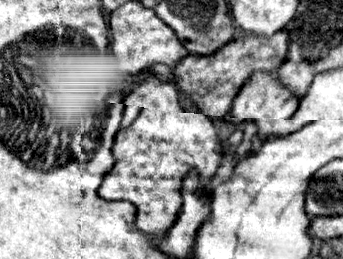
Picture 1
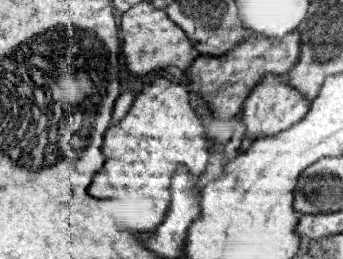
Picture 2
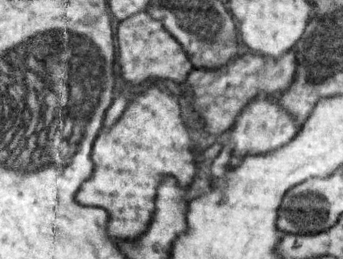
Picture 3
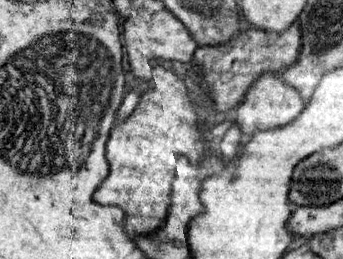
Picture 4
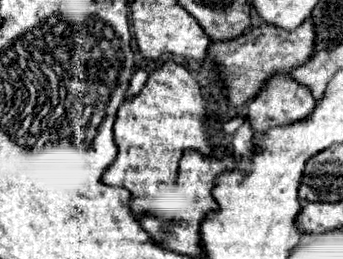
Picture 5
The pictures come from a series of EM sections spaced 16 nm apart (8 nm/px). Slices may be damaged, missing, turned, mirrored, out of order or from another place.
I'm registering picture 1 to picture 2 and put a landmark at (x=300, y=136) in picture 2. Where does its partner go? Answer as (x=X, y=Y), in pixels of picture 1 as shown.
(x=311, y=138)

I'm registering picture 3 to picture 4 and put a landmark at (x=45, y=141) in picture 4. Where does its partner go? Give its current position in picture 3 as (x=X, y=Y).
(x=32, y=138)

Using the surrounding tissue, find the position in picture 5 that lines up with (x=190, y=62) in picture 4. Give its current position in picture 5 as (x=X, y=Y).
(x=202, y=58)

